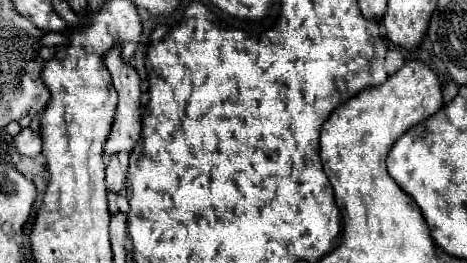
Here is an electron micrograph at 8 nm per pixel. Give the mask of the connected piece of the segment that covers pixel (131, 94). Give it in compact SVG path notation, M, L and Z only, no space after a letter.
M115 46L113 50L109 50L105 54L105 66L109 68L111 78L113 78L113 86L119 94L119 104L117 104L113 128L111 128L111 134L105 142L105 156L113 156L119 152L131 152L133 146L141 140L141 80L139 80L137 72L133 70L133 66L129 66L127 62L121 60L119 46Z

